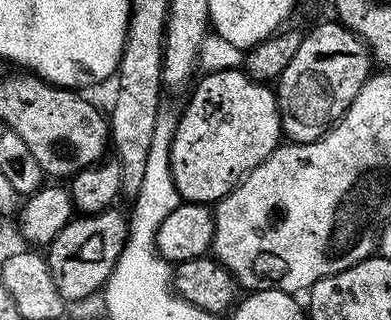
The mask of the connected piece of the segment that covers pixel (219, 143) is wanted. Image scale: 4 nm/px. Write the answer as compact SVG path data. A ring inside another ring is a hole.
M229 69L215 73L202 73L197 78L198 86L174 127L170 148L170 166L176 191L183 202L192 205L213 206L238 185L260 163L278 148L283 136L282 120L278 114L278 98L269 84L253 81L242 69Z

